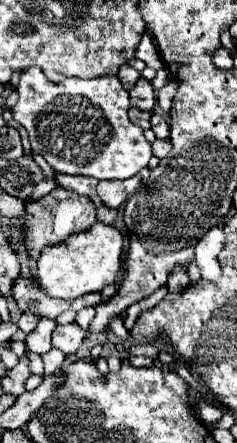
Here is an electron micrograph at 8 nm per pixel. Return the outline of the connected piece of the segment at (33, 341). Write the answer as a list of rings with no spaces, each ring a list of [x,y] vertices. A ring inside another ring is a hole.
[[[41,319],[41,321],[37,323],[37,327],[25,337],[27,349],[33,351],[33,353],[39,353],[39,355],[47,353],[47,351],[53,347],[53,345],[51,345],[51,333],[53,333],[55,327],[57,327],[55,321]]]

